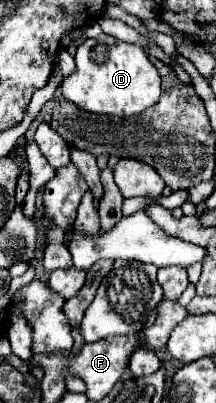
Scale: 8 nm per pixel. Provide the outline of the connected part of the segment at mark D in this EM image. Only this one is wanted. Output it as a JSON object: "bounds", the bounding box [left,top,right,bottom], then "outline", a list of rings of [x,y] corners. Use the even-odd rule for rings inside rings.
{"bounds":[63,33,161,117],"outline":[[[101,33],[95,39],[85,39],[75,53],[77,69],[63,79],[63,97],[89,113],[131,117],[155,105],[161,95],[161,79],[147,53],[135,45]]]}

